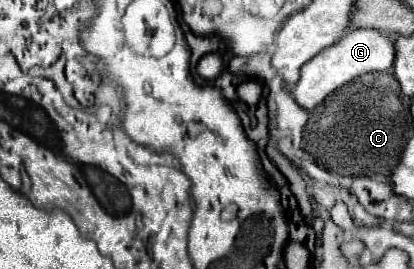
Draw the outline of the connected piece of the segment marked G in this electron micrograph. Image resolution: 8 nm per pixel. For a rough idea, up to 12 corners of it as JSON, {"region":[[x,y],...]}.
{"region":[[350,29],[300,69],[310,111],[344,83],[390,71],[394,37]]}

